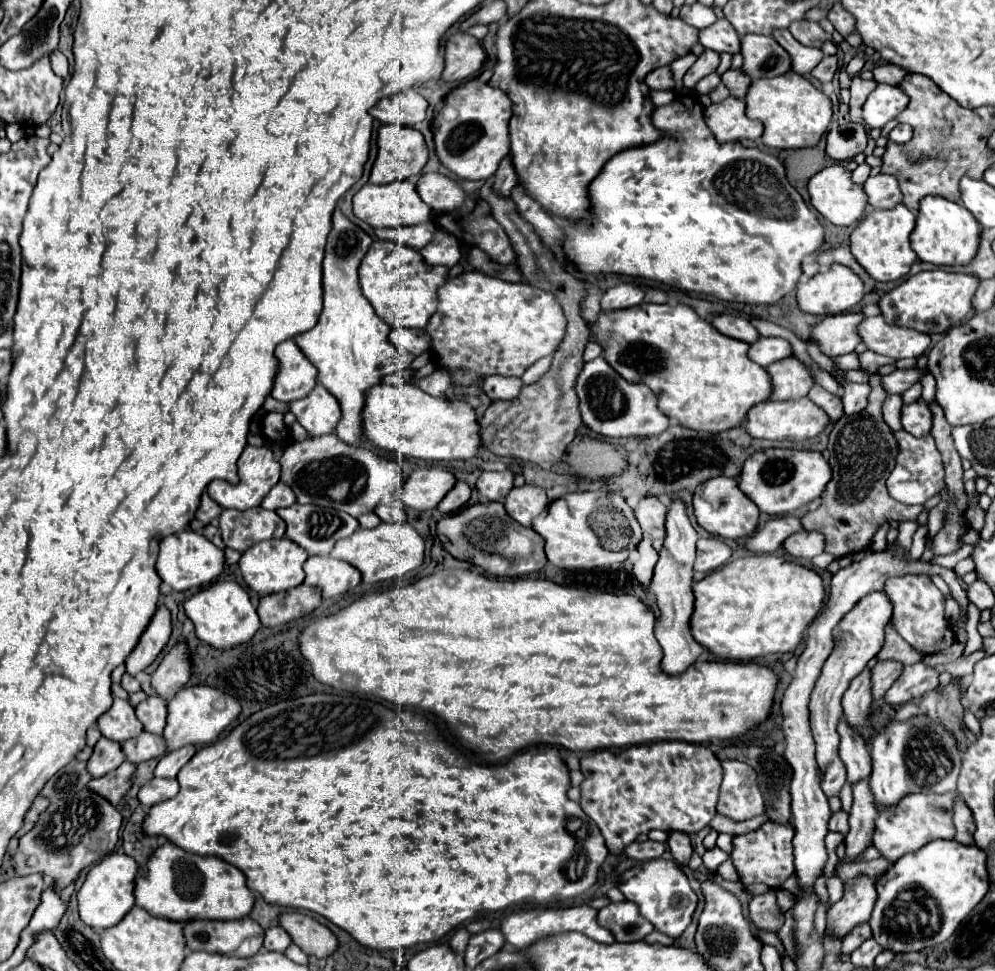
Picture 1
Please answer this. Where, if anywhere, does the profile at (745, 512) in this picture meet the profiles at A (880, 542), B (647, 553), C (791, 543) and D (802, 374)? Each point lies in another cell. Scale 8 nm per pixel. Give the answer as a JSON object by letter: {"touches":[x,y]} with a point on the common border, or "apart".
{"A":"apart","B":"apart","C":"apart","D":"apart"}

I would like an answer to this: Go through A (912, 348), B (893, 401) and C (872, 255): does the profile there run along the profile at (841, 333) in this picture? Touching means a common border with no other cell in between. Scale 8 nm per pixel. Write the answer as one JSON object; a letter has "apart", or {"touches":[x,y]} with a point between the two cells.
{"A":{"touches":[857,329]},"B":"apart","C":"apart"}

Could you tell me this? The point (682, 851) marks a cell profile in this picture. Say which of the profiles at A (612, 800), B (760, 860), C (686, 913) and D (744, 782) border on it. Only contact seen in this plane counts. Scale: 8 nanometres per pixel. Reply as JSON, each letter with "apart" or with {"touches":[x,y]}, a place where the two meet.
{"A":{"touches":[680,832]},"B":"apart","C":{"touches":[675,861]},"D":"apart"}

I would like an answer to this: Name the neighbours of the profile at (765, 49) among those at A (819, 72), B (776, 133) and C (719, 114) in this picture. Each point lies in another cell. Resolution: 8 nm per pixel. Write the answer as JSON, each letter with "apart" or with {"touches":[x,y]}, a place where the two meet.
{"A":"apart","B":{"touches":[772,77]},"C":"apart"}

